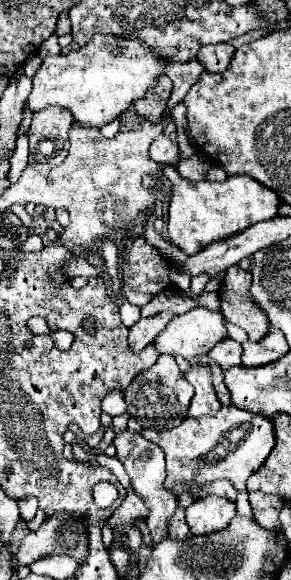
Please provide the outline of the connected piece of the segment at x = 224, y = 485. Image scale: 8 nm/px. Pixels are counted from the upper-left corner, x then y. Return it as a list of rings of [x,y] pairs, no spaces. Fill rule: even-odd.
[[[217,480],[217,482],[213,482],[213,484],[205,484],[203,488],[199,488],[199,492],[193,492],[193,494],[195,494],[195,498],[203,498],[203,496],[207,496],[207,494],[219,494],[219,496],[223,496],[223,498],[235,502],[237,490],[233,488],[231,482]]]

